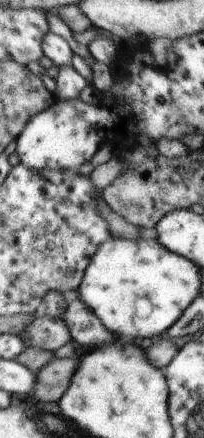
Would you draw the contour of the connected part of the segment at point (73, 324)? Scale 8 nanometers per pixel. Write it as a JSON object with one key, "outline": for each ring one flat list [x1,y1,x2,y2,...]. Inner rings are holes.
{"outline":[[77,293,66,295,69,302,67,310,61,318,69,327,72,341,75,341,90,350,109,344,115,340,115,336,104,325,94,310,79,297]]}

